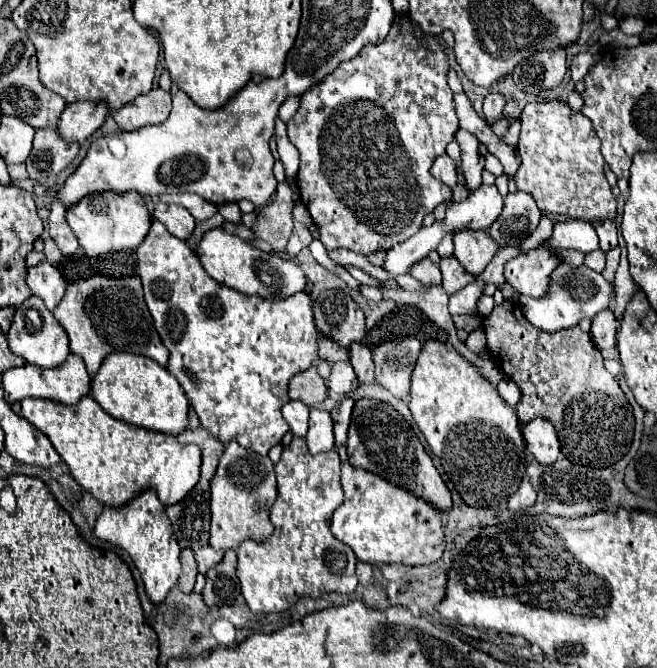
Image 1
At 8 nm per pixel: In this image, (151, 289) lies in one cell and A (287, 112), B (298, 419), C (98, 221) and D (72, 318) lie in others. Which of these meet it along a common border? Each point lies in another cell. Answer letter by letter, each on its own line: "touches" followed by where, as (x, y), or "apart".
A: apart
B: touches (283, 417)
C: touches (146, 235)
D: touches (153, 319)

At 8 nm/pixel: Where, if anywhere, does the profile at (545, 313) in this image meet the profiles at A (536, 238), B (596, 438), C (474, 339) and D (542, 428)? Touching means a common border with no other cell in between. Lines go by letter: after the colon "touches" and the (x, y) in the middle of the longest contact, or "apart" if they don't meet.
A: apart
B: touches (537, 327)
C: apart
D: apart

